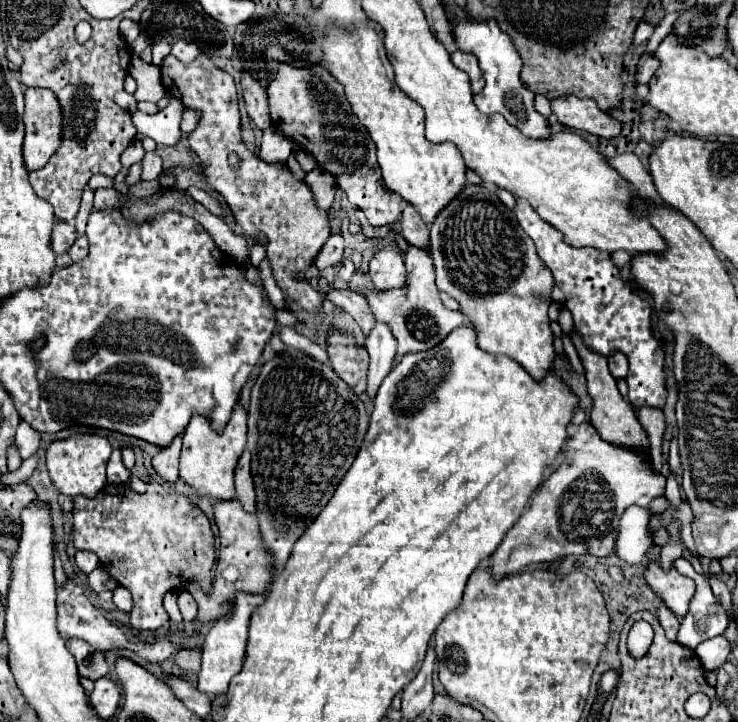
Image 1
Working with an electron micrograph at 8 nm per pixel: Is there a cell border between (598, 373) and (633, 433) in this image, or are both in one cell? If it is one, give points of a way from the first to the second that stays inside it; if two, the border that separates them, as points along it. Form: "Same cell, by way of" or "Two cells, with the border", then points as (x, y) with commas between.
Same cell, by way of (613, 393), (633, 432)

